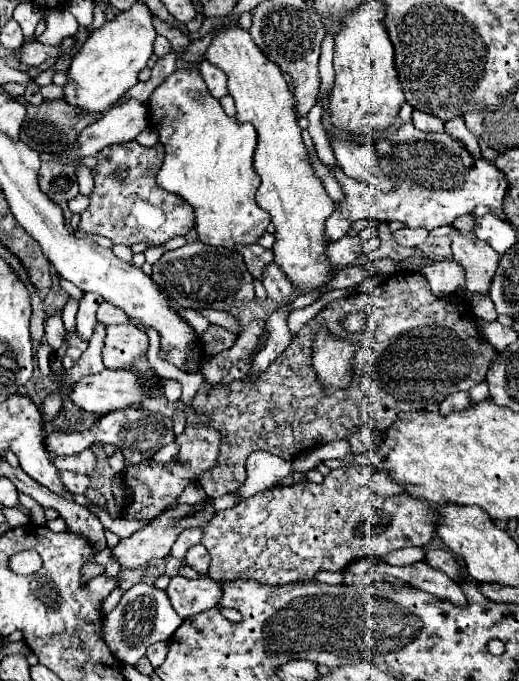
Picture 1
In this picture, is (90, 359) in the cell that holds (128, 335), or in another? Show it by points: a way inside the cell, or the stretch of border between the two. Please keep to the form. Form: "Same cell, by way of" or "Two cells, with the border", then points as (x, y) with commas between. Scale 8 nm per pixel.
Two cells, with the border (105, 368), (105, 365), (103, 364), (102, 351), (104, 348), (104, 341), (106, 338), (106, 325)

